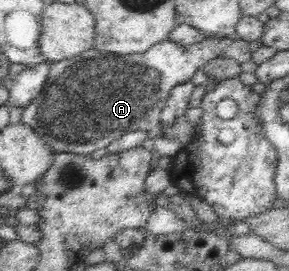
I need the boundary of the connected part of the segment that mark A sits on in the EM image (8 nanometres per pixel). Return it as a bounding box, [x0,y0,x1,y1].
[21,36,252,156]

